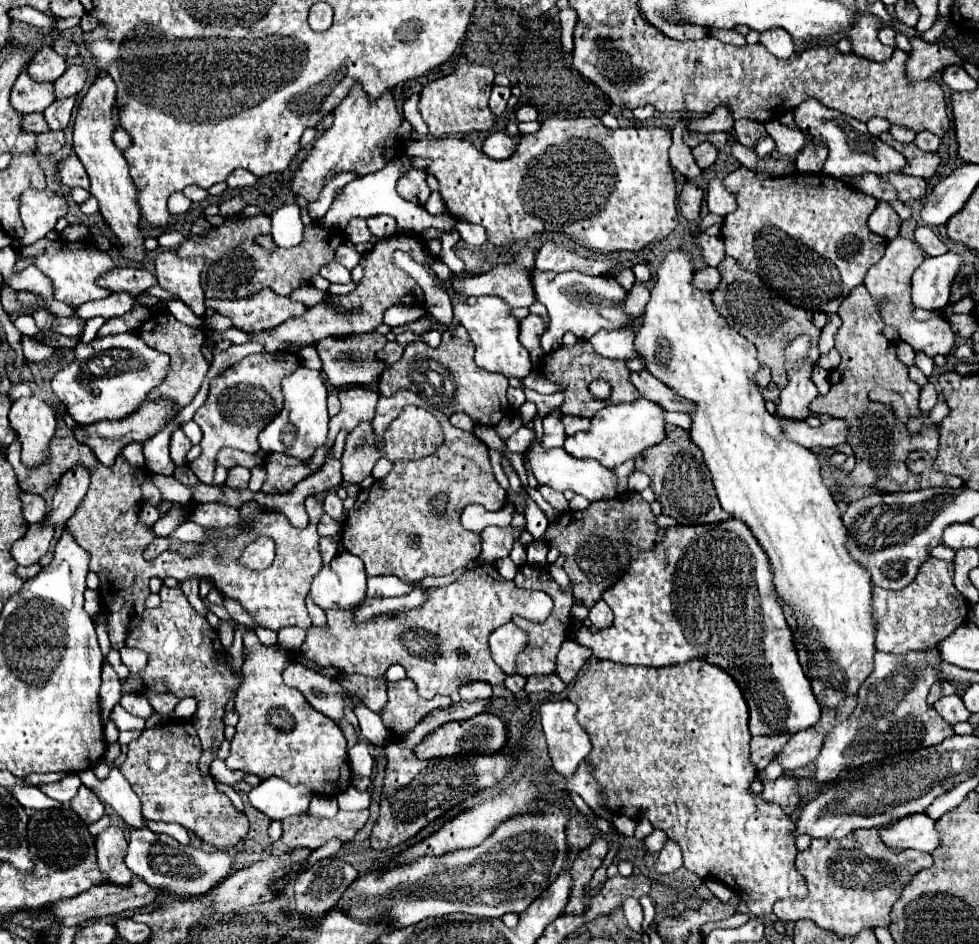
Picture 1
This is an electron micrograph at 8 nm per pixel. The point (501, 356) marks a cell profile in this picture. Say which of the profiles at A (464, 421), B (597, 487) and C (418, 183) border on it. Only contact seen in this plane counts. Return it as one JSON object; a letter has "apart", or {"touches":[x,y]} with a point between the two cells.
{"A":"apart","B":"apart","C":"apart"}

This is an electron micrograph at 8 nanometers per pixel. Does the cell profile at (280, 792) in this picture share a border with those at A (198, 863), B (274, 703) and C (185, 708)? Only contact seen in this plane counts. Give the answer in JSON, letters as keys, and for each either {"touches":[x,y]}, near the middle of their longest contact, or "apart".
{"A":"apart","B":{"touches":[289,782]},"C":"apart"}

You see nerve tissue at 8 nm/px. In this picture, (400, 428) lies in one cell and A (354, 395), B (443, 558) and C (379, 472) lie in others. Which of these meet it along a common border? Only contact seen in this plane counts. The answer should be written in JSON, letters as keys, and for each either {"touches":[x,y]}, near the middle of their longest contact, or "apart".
{"A":{"touches":[360,424]},"B":{"touches":[397,417]},"C":{"touches":[377,460]}}

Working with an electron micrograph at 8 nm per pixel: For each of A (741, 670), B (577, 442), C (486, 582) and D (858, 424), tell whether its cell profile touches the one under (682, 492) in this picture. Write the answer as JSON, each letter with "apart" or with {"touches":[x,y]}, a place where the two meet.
{"A":{"touches":[704,523]},"B":{"touches":[655,444]},"C":"apart","D":"apart"}

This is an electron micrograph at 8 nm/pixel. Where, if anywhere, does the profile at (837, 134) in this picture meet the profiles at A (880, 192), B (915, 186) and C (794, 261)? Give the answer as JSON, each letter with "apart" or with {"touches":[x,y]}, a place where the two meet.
{"A":{"touches":[870,172]},"B":{"touches":[891,172]},"C":{"touches":[830,176]}}

